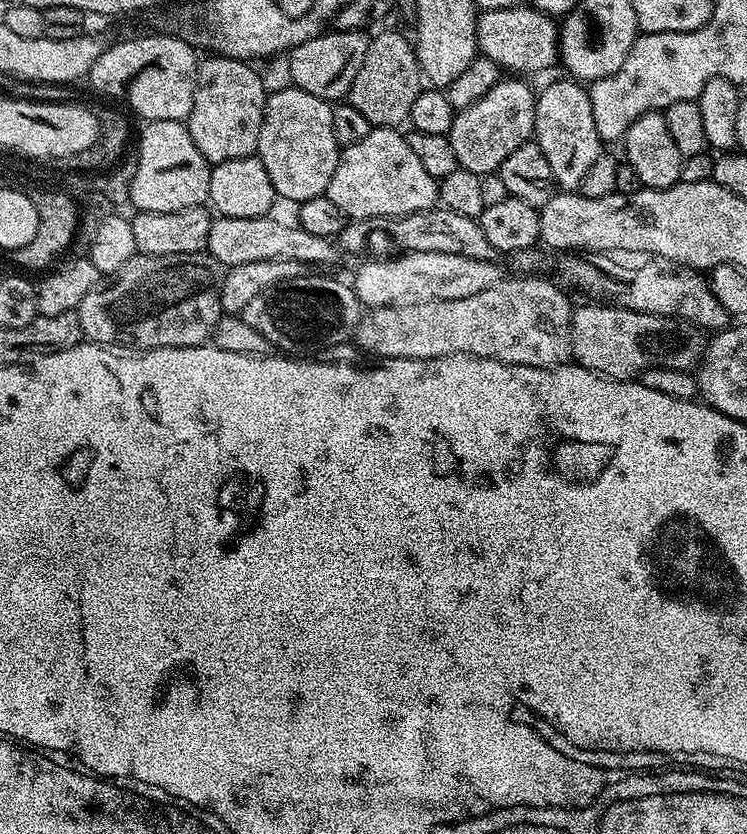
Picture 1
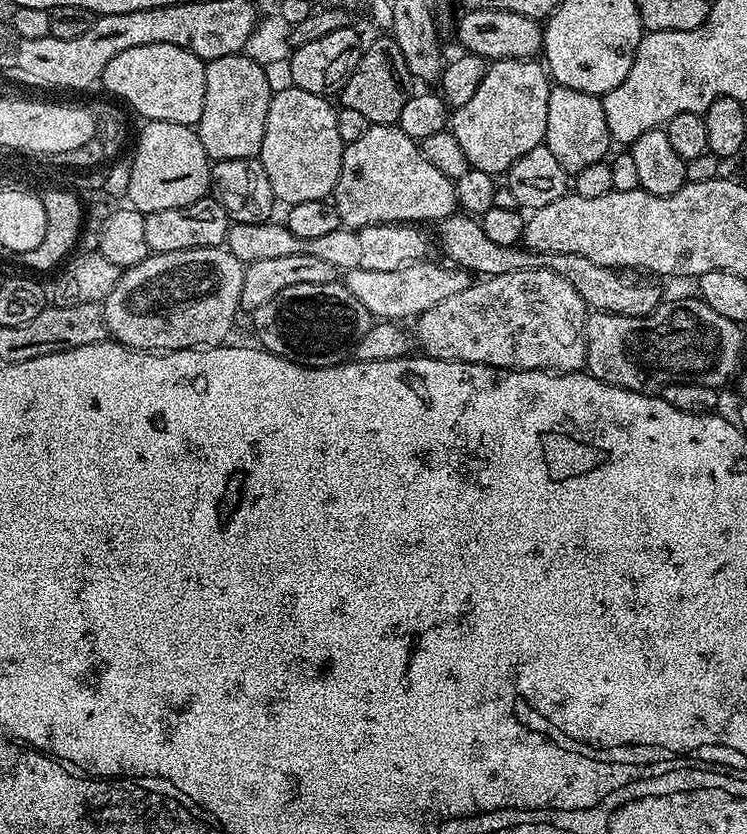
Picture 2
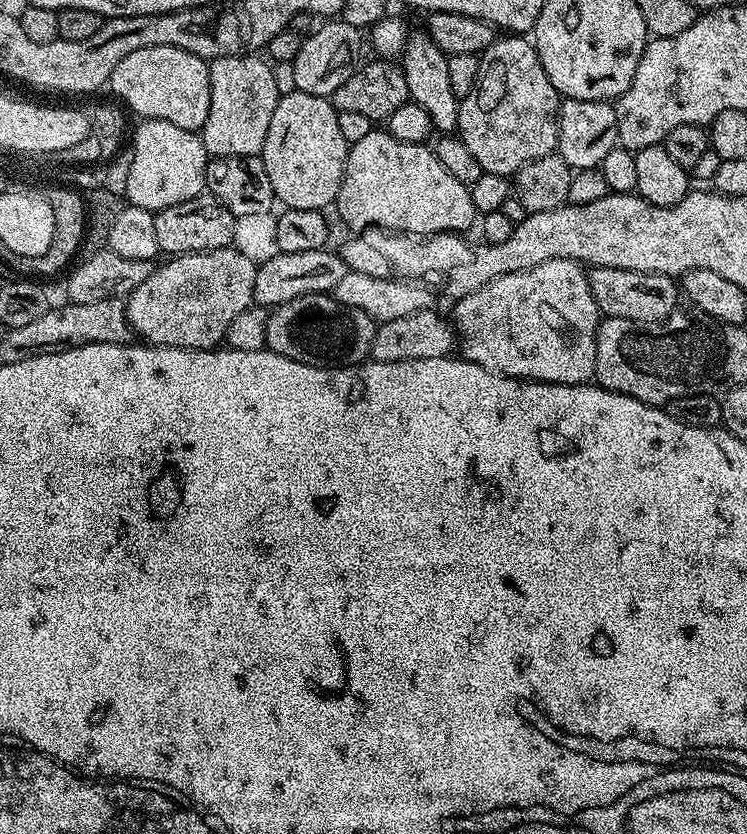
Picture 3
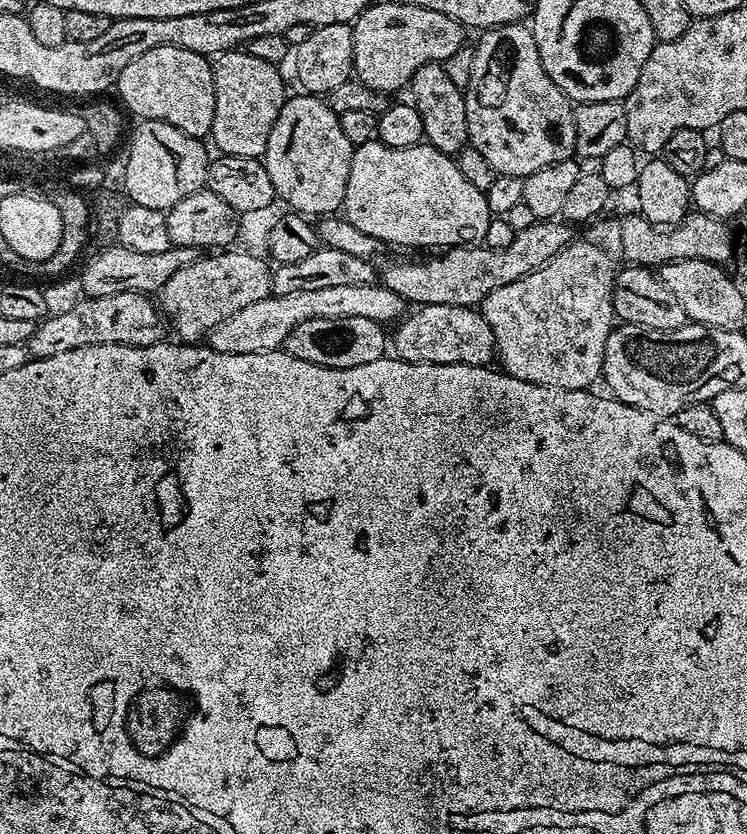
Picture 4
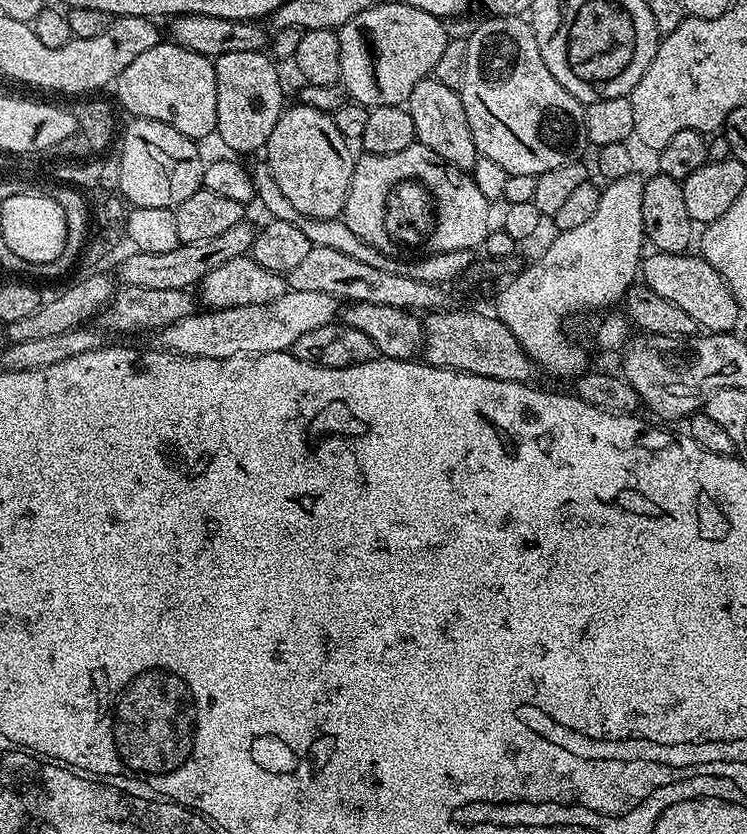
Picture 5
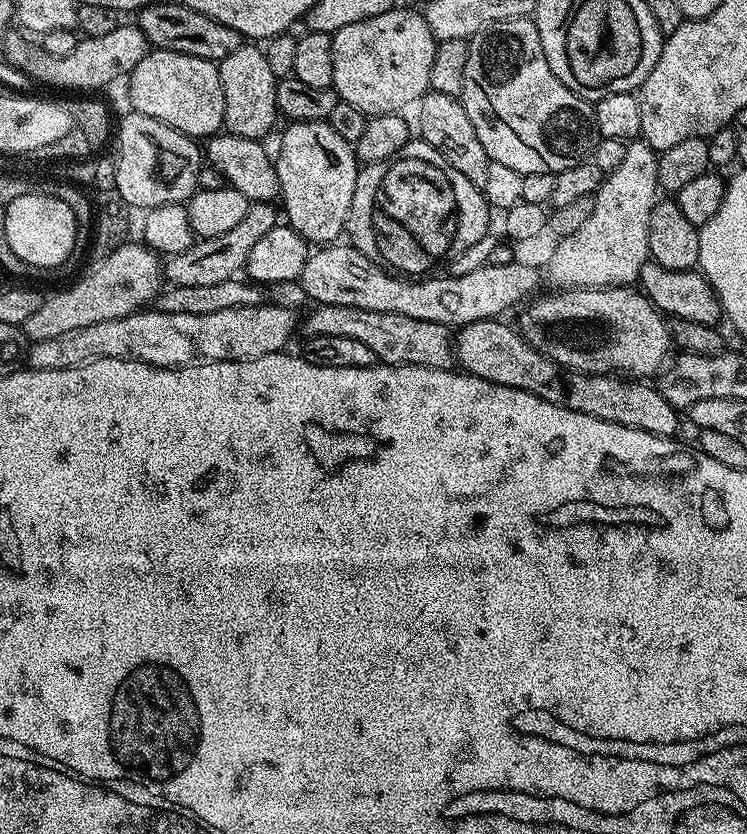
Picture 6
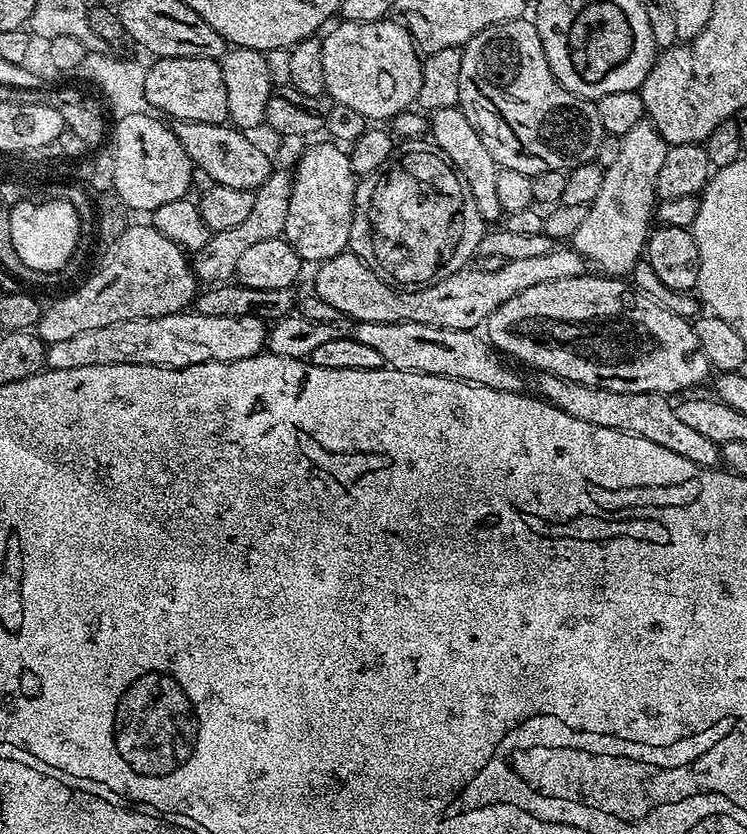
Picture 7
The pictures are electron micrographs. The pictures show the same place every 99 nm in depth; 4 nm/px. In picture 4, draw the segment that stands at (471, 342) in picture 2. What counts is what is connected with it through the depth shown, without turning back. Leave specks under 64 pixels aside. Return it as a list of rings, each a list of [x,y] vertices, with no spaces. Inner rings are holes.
[[[573,239],[572,243],[567,244],[554,258],[550,258],[538,270],[510,282],[506,286],[498,286],[486,299],[481,300],[478,311],[484,315],[490,330],[494,334],[496,343],[496,356],[498,357],[499,367],[508,375],[518,378],[522,382],[530,382],[538,386],[547,388],[565,388],[566,390],[588,390],[593,387],[592,383],[601,379],[604,370],[604,355],[606,354],[606,338],[612,333],[614,327],[614,313],[612,310],[612,287],[616,285],[616,273],[618,264],[612,261],[612,256],[600,244],[595,244],[592,240]]]

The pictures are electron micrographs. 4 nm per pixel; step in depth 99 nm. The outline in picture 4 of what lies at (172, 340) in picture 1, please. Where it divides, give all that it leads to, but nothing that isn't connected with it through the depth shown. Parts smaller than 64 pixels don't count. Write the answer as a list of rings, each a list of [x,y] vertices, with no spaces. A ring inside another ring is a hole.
[[[216,250],[201,255],[190,266],[182,266],[160,288],[158,307],[167,323],[176,327],[181,341],[200,342],[230,314],[238,314],[238,310],[271,295],[272,268],[265,257],[252,257],[245,250]]]

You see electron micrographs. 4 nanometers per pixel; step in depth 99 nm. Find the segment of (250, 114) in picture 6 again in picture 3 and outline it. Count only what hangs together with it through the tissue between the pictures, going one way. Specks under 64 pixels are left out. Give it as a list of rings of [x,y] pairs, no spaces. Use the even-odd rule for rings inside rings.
[[[256,54],[223,56],[209,63],[210,114],[206,114],[204,127],[198,133],[209,157],[260,156],[263,153],[266,130],[270,130],[270,118],[274,118],[274,106],[278,106],[282,89],[276,85],[273,65],[260,58]]]

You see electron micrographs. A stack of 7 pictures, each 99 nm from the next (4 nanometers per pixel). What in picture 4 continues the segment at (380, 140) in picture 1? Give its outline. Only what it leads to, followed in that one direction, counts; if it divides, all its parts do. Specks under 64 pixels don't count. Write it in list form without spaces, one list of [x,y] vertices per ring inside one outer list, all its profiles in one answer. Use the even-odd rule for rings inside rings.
[[[377,139],[353,147],[342,215],[345,220],[358,226],[362,234],[379,240],[381,245],[397,244],[400,248],[435,250],[479,245],[486,234],[486,226],[490,226],[494,219],[484,193],[478,190],[478,186],[462,178],[462,170],[458,170],[453,157],[439,152],[427,142],[406,146],[406,150],[394,150]]]

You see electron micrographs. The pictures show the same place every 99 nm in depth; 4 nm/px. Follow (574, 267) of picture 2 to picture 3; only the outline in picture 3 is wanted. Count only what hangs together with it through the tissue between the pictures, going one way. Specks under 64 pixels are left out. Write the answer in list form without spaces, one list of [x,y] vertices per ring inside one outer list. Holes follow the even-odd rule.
[[[595,266],[589,267],[587,273],[594,300],[604,316],[626,318],[630,322],[639,324],[657,324],[672,312],[677,311],[678,284],[671,276],[663,276],[657,272]]]

